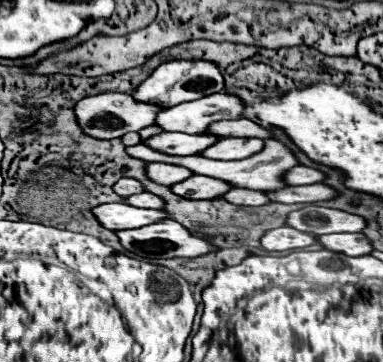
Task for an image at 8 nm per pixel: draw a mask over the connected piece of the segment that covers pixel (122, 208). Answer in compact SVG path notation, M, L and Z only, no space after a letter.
M128 203L98 205L94 209L94 215L106 229L112 229L112 231L138 229L138 227L152 225L152 223L158 223L158 221L170 217L164 209L140 209L140 207L134 207Z

